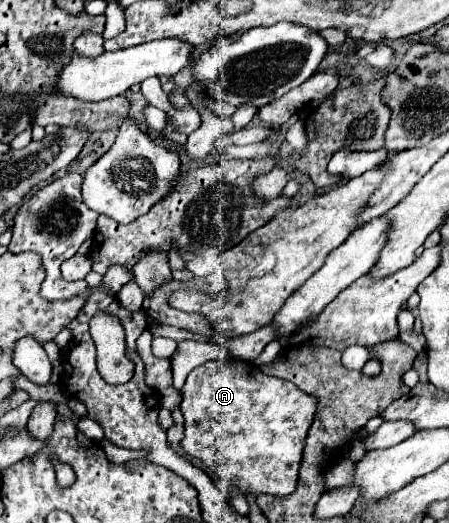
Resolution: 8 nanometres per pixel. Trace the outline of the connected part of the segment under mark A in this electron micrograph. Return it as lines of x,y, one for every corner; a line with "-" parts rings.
231,359
229,363
225,363
225,365
229,365
229,367
223,367
223,369
217,369
217,373
213,375
213,365
219,365
219,361
209,361
209,363
205,363
205,365
201,365
201,367
197,367
195,371
191,371
189,373
189,377
187,377
187,381
185,381
185,387
183,387
183,401
181,401
181,413
183,413
183,417
185,417
185,439
181,441
181,445
183,445
183,449
191,455
191,457
197,457
197,459
201,459
205,465
209,465
221,479
223,479
223,483
233,483
235,487
239,487
241,489
241,493
257,493
257,495
261,495
261,493
271,493
271,495
279,495
279,497
283,497
283,495
289,495
289,493
293,493
295,491
295,487
297,487
297,475
299,475
299,465
301,465
301,455
303,455
303,447
305,447
305,437
307,437
307,431
309,431
309,427
311,427
311,423
313,423
313,415
315,415
315,407
317,407
317,399
315,397
311,397
311,395
307,395
307,393
301,393
293,383
289,383
289,381
283,381
283,379
275,379
275,377
267,377
267,375
263,375
261,373
261,369
257,369
253,363
249,363
249,361
239,361
239,359

